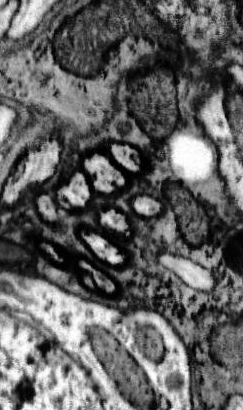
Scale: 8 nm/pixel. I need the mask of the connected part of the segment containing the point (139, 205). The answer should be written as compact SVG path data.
M147 194L133 198L131 206L139 216L145 216L145 218L157 218L159 214L163 214L163 204L157 198L147 196Z

